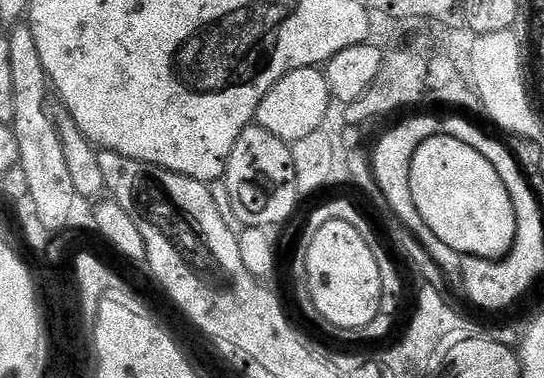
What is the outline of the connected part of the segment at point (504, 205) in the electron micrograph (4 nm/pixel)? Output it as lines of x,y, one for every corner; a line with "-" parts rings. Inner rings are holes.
450,137
422,141
411,161
411,197
426,228
464,257
501,259
516,239
516,211
496,167
476,151

